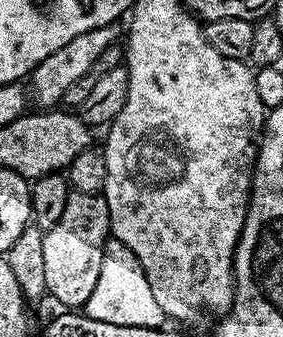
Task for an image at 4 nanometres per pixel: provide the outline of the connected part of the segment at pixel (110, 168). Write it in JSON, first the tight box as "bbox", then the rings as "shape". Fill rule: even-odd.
{"bbox":[102,16,266,321],"shape":[[[193,16],[191,19],[130,19],[127,26],[128,98],[122,111],[118,111],[118,115],[107,126],[108,138],[105,139],[104,145],[102,144],[106,159],[106,183],[102,196],[108,205],[112,224],[110,233],[115,240],[134,251],[150,283],[150,291],[158,307],[162,307],[165,318],[192,321],[199,315],[200,309],[209,309],[212,313],[223,315],[232,308],[232,261],[236,258],[236,244],[242,235],[242,227],[248,214],[248,198],[252,195],[252,174],[256,167],[256,155],[266,120],[266,108],[259,98],[258,87],[255,86],[256,74],[245,62],[218,55],[218,51],[214,51],[214,47],[206,43],[201,22]]]}

